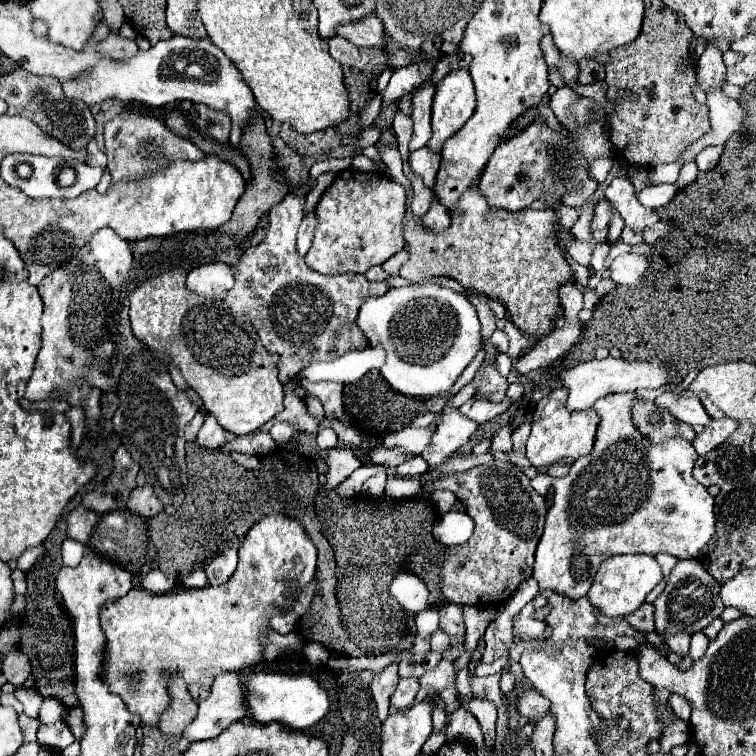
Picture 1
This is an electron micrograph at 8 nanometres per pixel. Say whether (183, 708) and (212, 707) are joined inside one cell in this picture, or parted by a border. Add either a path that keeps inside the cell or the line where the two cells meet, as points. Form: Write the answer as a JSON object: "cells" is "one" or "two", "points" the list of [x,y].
{"cells":"two","points":[[173,743],[183,735],[187,726],[195,719],[198,705]]}

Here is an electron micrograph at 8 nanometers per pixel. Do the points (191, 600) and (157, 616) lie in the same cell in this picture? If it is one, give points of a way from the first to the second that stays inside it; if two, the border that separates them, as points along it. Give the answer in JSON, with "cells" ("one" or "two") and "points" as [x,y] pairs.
{"cells":"one","points":[[166,611]]}

